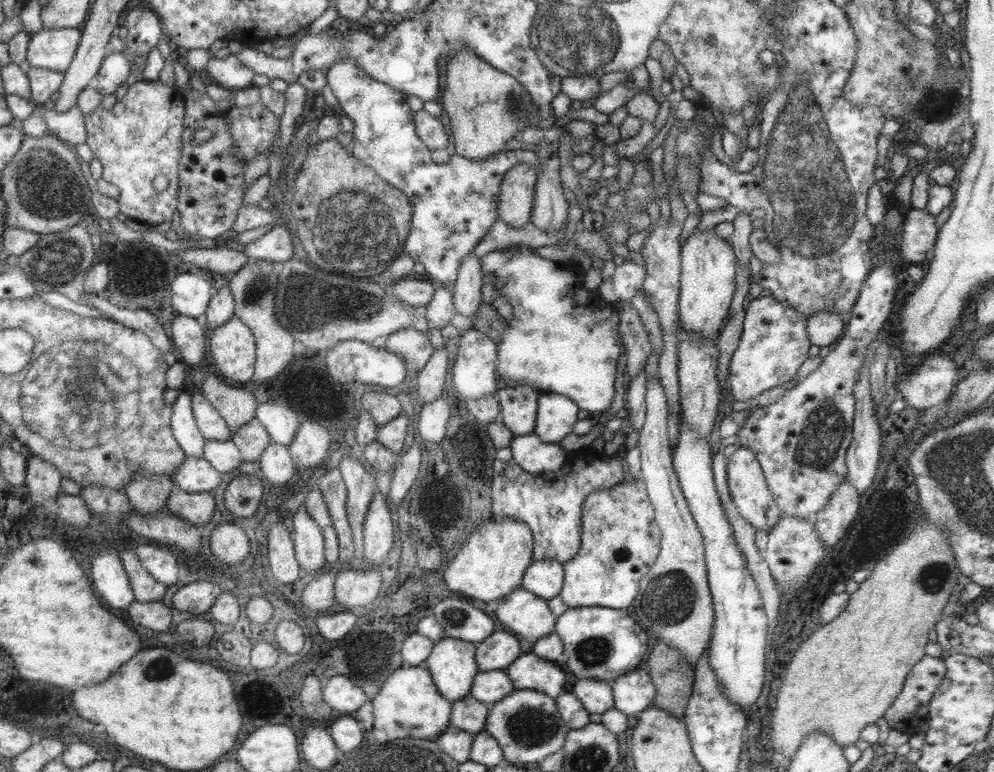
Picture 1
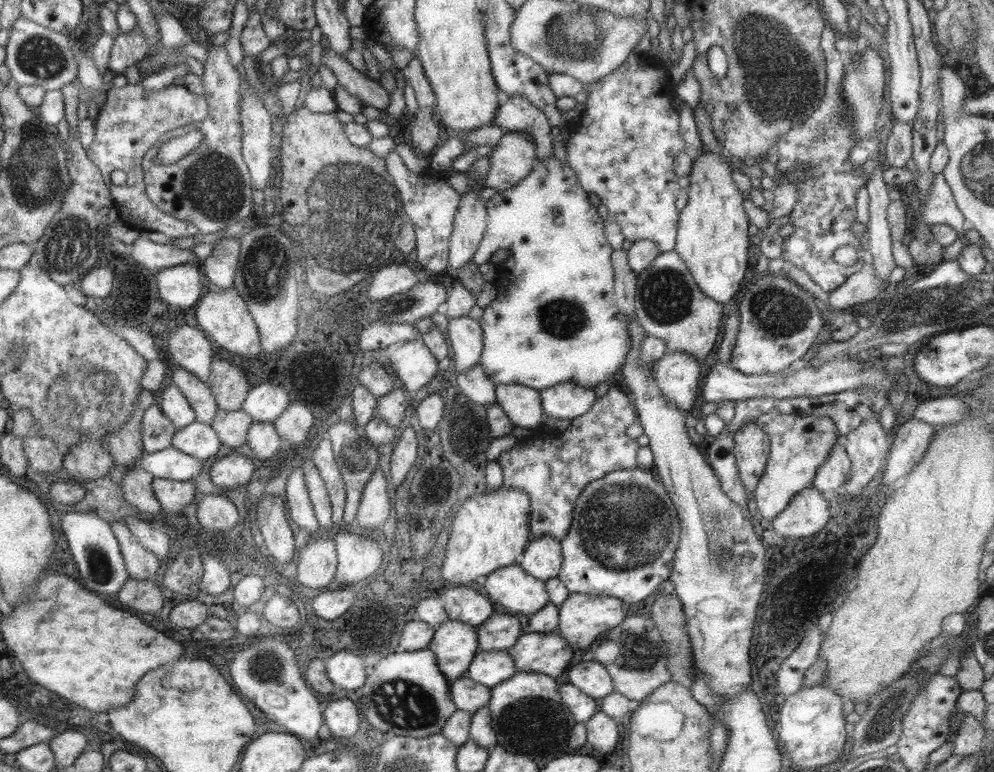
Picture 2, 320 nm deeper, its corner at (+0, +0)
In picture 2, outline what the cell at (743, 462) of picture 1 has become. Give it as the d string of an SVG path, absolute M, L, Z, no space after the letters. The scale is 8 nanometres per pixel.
M753 421L733 433L734 459L739 478L747 493L753 492L763 472L770 451L769 437Z

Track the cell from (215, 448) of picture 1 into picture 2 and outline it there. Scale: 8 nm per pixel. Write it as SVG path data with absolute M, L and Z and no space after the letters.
M197 421L176 429L171 436L171 447L201 461L214 456L219 446L221 446L221 441L210 424Z

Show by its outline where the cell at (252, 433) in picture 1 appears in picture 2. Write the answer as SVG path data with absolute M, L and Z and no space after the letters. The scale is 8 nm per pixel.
M241 408L236 411L217 409L210 427L221 441L233 450L245 448L245 433L254 420Z

